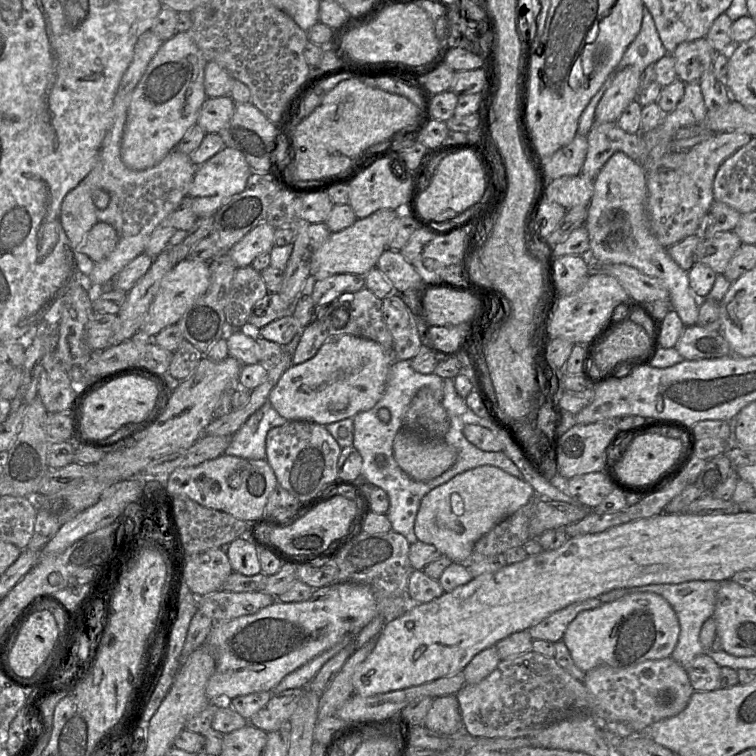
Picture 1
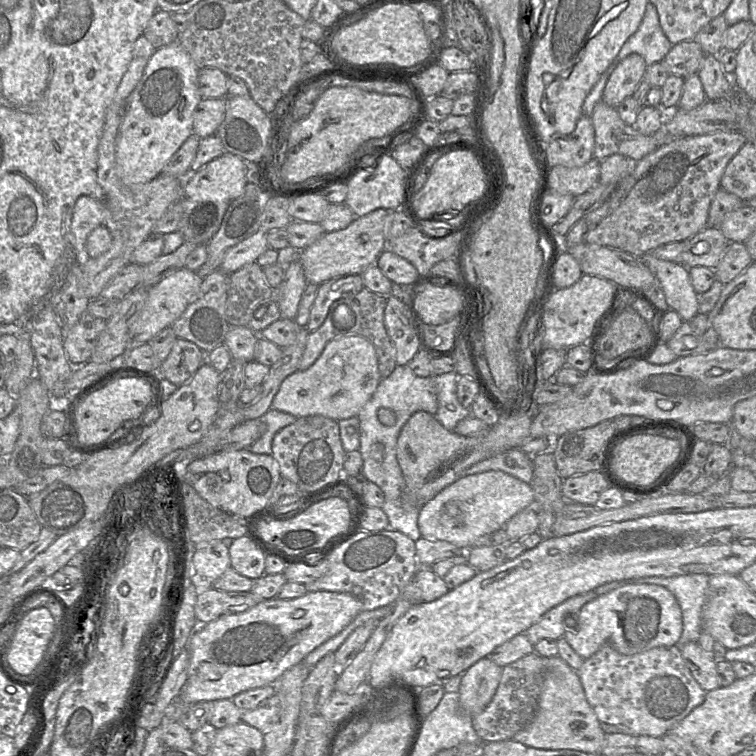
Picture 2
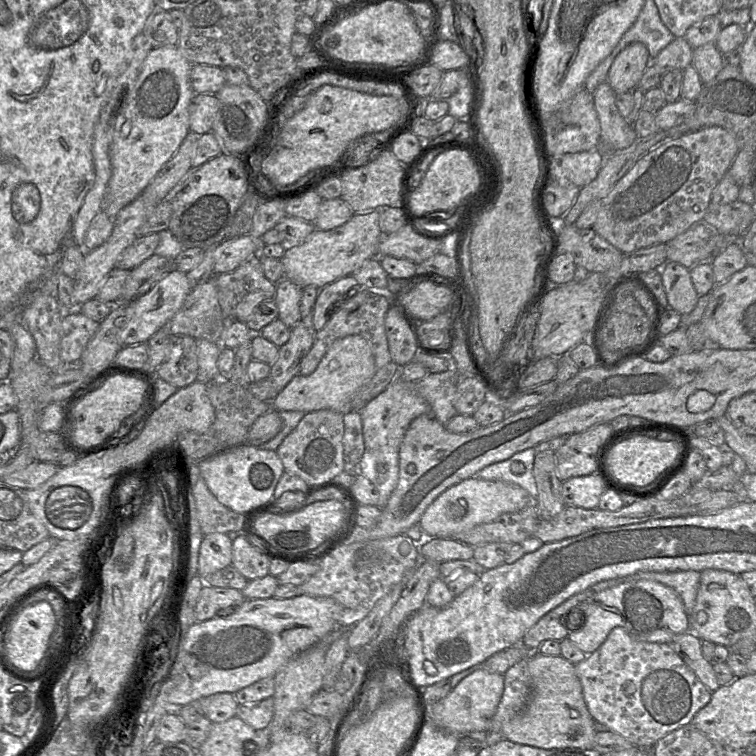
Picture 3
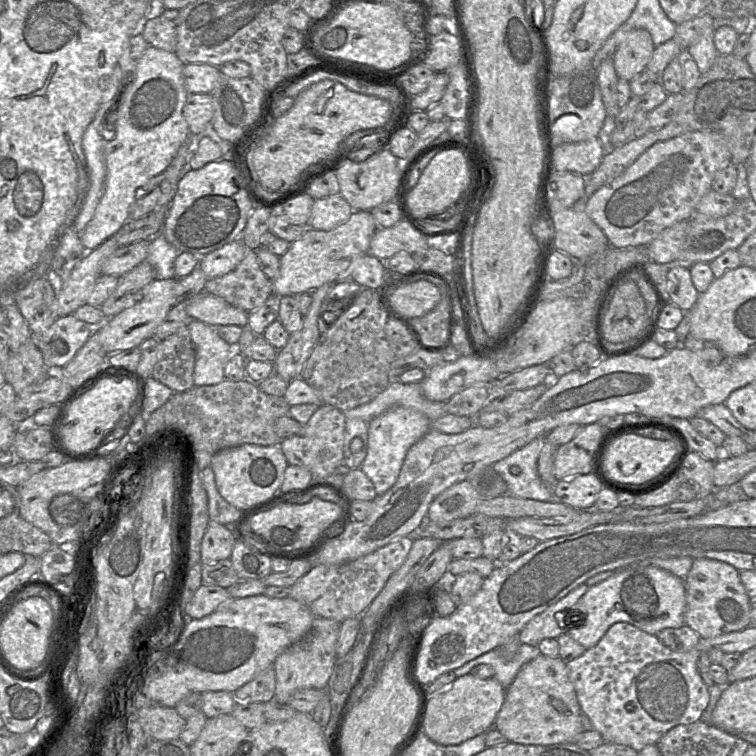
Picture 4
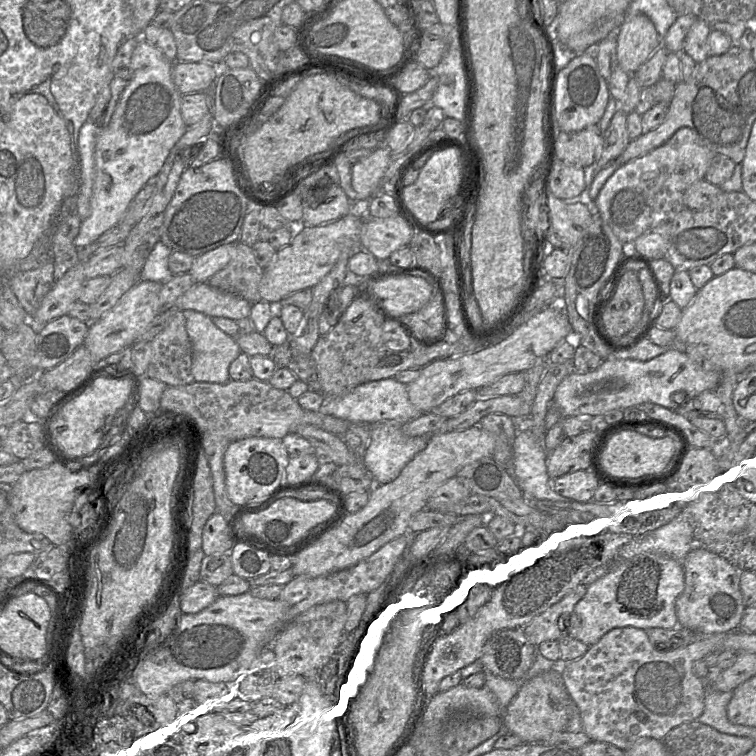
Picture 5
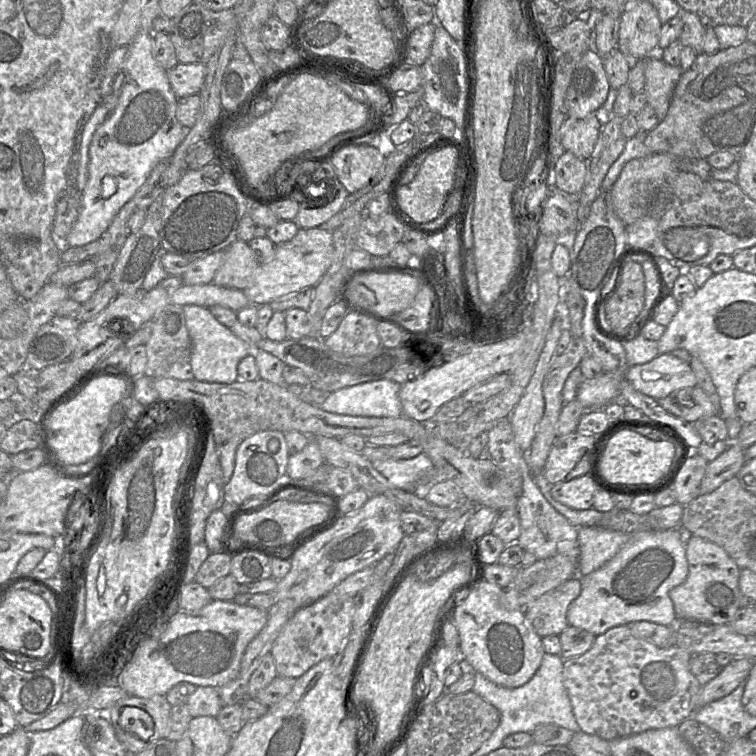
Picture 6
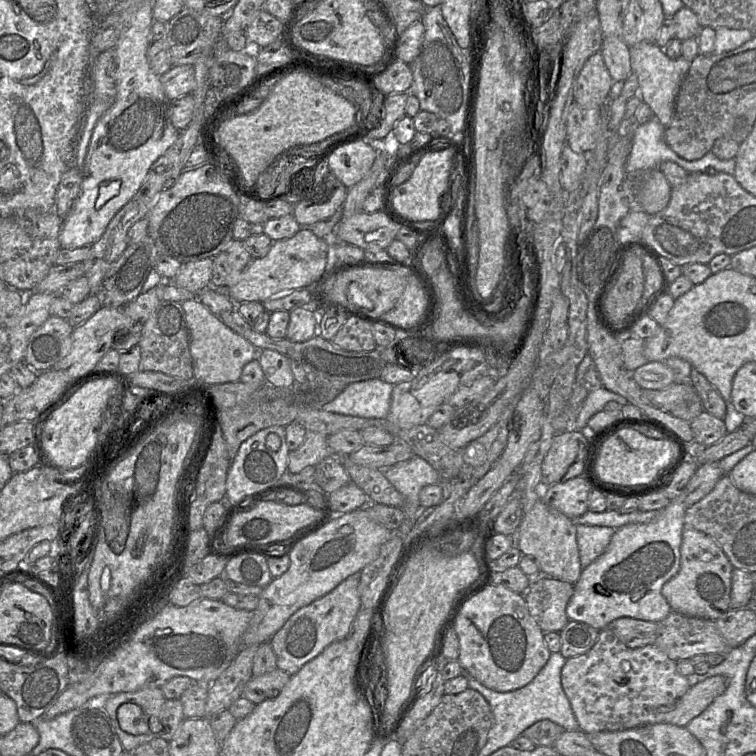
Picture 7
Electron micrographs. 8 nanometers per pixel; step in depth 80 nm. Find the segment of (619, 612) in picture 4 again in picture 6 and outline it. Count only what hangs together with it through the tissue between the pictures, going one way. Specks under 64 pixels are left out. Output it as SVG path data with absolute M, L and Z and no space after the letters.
M685 529L642 531L629 535L627 541L608 562L581 577L581 592L570 603L566 619L569 626L586 630L594 636L610 628L637 621L669 626L676 618L669 592L688 575L685 556Z

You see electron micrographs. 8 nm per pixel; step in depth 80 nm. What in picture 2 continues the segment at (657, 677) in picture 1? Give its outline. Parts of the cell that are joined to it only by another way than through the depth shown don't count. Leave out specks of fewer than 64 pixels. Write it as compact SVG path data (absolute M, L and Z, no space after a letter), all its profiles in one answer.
M611 644L601 647L577 671L586 699L601 723L612 724L621 733L633 736L662 737L705 700L703 690L692 676L677 645L655 647L635 655L623 655Z

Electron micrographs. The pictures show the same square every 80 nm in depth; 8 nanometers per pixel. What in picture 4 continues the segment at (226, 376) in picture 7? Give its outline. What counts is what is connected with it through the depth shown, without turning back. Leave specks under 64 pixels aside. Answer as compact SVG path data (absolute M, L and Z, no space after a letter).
M192 320L188 326L195 349L194 385L215 385L226 380L224 368L235 346L229 345L217 332L217 329L199 320Z

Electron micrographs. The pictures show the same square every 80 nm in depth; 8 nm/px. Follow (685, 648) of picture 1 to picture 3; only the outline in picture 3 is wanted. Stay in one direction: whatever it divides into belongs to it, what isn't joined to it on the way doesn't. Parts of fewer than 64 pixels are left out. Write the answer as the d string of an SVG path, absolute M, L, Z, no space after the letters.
M688 570L663 573L637 572L635 574L598 582L592 585L592 590L595 592L595 594L597 594L617 585L640 579L659 582L673 588L680 596L689 619L696 602L696 596L700 584L700 573L697 571Z

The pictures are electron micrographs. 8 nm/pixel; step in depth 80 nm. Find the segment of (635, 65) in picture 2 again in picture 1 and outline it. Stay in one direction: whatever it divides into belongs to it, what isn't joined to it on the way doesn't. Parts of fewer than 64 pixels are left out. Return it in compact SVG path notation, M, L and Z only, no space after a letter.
M633 66L620 71L605 91L595 110L595 121L617 122L623 110L636 98L641 72Z

